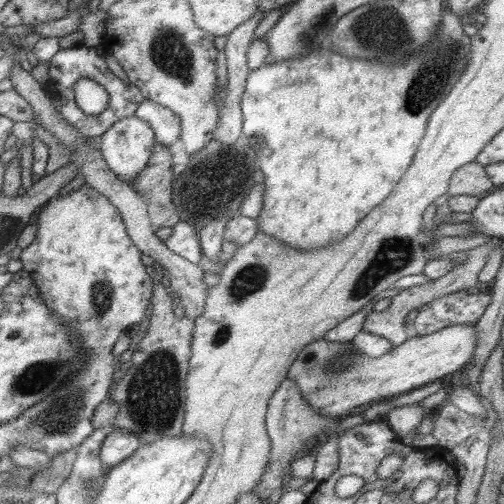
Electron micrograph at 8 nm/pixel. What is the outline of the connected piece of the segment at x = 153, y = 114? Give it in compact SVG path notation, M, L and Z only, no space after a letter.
M143 99L134 115L151 127L156 143L169 146L169 144L180 140L180 118L168 108Z

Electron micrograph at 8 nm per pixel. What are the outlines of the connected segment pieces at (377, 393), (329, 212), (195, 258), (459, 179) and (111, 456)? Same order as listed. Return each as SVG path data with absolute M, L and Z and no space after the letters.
M461 324L440 328L428 335L409 335L387 353L372 358L365 353L357 353L351 341L327 342L321 338L301 348L286 376L315 412L342 418L351 414L355 406L367 407L431 381L446 381L455 370L463 368L465 362L472 360L476 342L476 326Z
M449 8L442 10L440 23L436 26L433 38L425 44L425 48L417 54L413 54L409 60L401 64L377 64L369 60L355 60L345 58L330 48L318 48L309 52L308 55L298 59L283 59L274 63L263 63L259 68L253 69L246 77L246 85L240 98L240 111L242 112L242 132L248 138L249 144L257 153L258 166L264 179L263 205L257 217L257 230L265 236L271 236L273 240L287 244L289 248L295 248L301 252L311 252L317 248L325 248L329 244L335 244L337 240L343 240L349 232L355 228L355 224L371 210L377 207L392 192L395 184L401 179L405 170L409 167L411 159L417 150L419 140L425 132L425 124L433 109L441 102L453 86L455 80L459 80L461 73L466 67L466 60L470 53L469 36L463 33L463 24L460 16L452 13Z
M188 222L175 223L171 235L165 239L165 247L181 258L199 265L202 254L199 247L198 232Z
M473 161L453 172L449 180L448 195L466 195L479 198L495 188L484 172L484 167L477 164L477 161Z
M124 428L111 429L103 439L100 459L105 468L111 468L139 448L140 438Z

